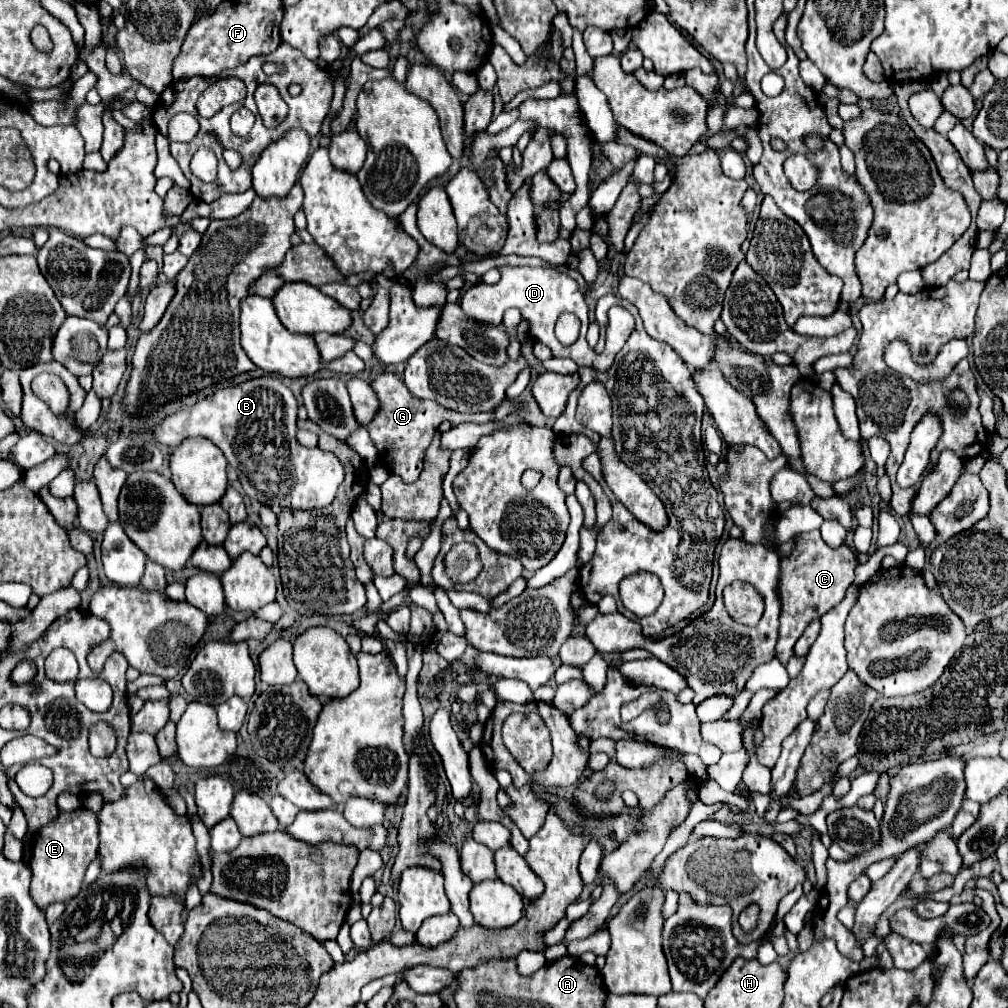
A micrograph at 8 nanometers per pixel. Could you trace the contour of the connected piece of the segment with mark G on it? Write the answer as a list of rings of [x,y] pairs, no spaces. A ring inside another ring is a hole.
[[[382,373],[376,377],[376,381],[372,383],[372,389],[376,391],[378,399],[380,399],[380,411],[378,415],[372,419],[372,423],[368,425],[370,431],[370,439],[374,441],[378,453],[382,459],[392,457],[392,473],[402,477],[405,483],[413,483],[414,479],[418,479],[420,471],[422,471],[422,459],[424,453],[430,445],[430,439],[436,431],[436,427],[442,421],[450,421],[452,425],[464,423],[464,421],[474,421],[474,423],[488,423],[494,419],[494,413],[476,413],[476,415],[462,415],[458,411],[450,411],[440,407],[434,401],[422,401],[414,395],[410,395],[410,391],[406,389],[406,385],[402,383],[400,377],[396,377],[394,373]]]

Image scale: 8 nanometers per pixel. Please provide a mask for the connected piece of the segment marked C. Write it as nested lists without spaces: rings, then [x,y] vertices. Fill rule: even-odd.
[[[810,531],[798,535],[798,543],[790,557],[782,557],[780,561],[780,599],[782,599],[782,615],[780,615],[780,639],[776,647],[776,657],[782,665],[788,663],[788,659],[794,653],[794,643],[798,641],[798,635],[806,629],[806,623],[810,619],[820,619],[830,607],[840,603],[846,595],[846,589],[854,581],[854,567],[858,565],[856,553],[842,545],[838,549],[830,549],[822,537],[820,531]]]

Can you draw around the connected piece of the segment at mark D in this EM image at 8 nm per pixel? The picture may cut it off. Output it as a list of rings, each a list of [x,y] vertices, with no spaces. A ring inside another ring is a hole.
[[[498,267],[500,271],[500,281],[496,285],[486,285],[482,282],[475,284],[462,295],[460,305],[466,311],[466,315],[470,315],[476,321],[482,323],[490,323],[490,325],[498,325],[502,323],[502,315],[508,307],[518,307],[520,313],[530,319],[530,335],[538,341],[542,341],[544,345],[550,347],[554,357],[570,357],[574,359],[578,365],[590,365],[594,361],[594,351],[590,349],[588,341],[586,341],[586,329],[588,329],[588,305],[584,301],[584,295],[578,289],[578,283],[574,279],[570,279],[568,275],[562,275],[553,268],[530,268],[530,267]],[[564,311],[572,311],[576,313],[576,317],[582,321],[580,327],[580,337],[574,345],[564,347],[556,335],[554,335],[554,323],[558,319],[560,313]]]

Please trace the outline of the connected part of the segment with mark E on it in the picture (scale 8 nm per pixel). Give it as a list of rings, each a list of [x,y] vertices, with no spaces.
[[[84,807],[72,813],[62,813],[54,823],[48,823],[42,831],[34,833],[28,867],[32,869],[30,895],[36,907],[46,909],[52,903],[68,903],[78,895],[86,867],[98,853],[98,843],[98,817]]]

